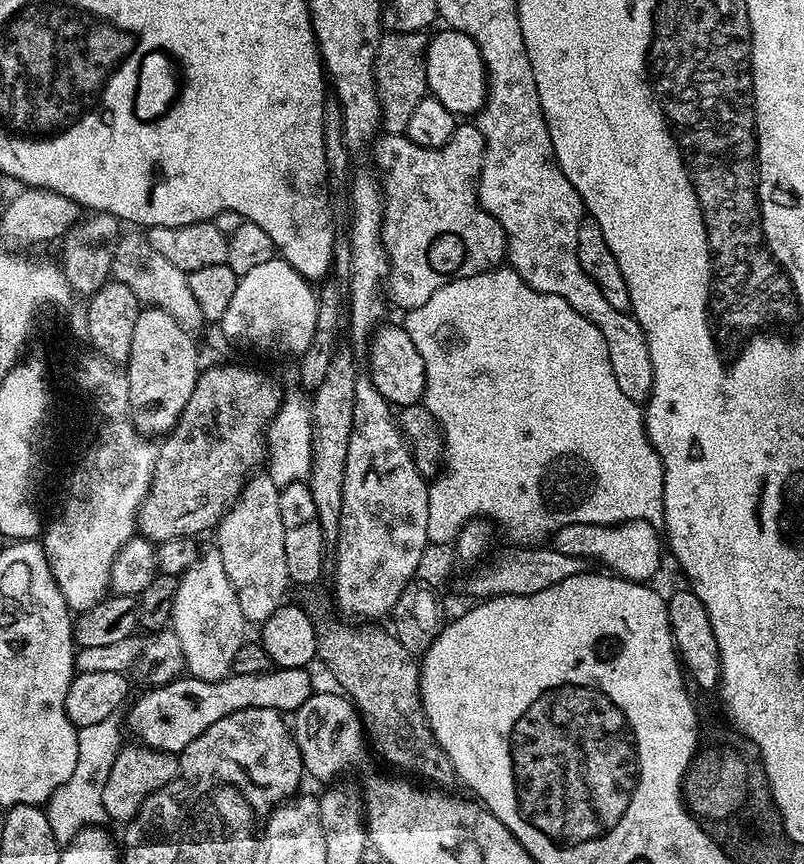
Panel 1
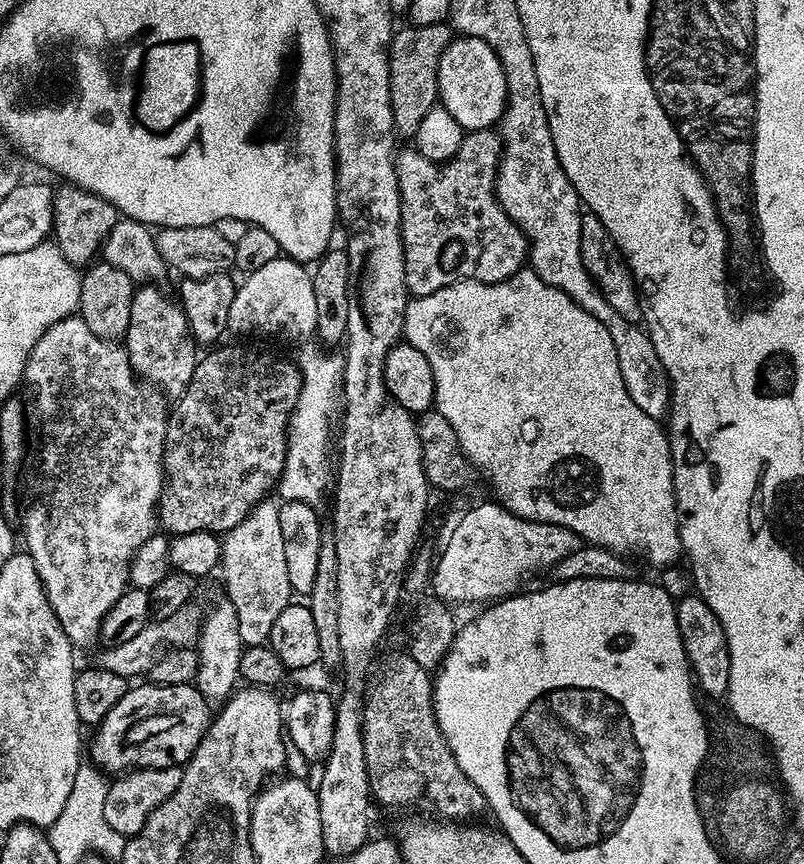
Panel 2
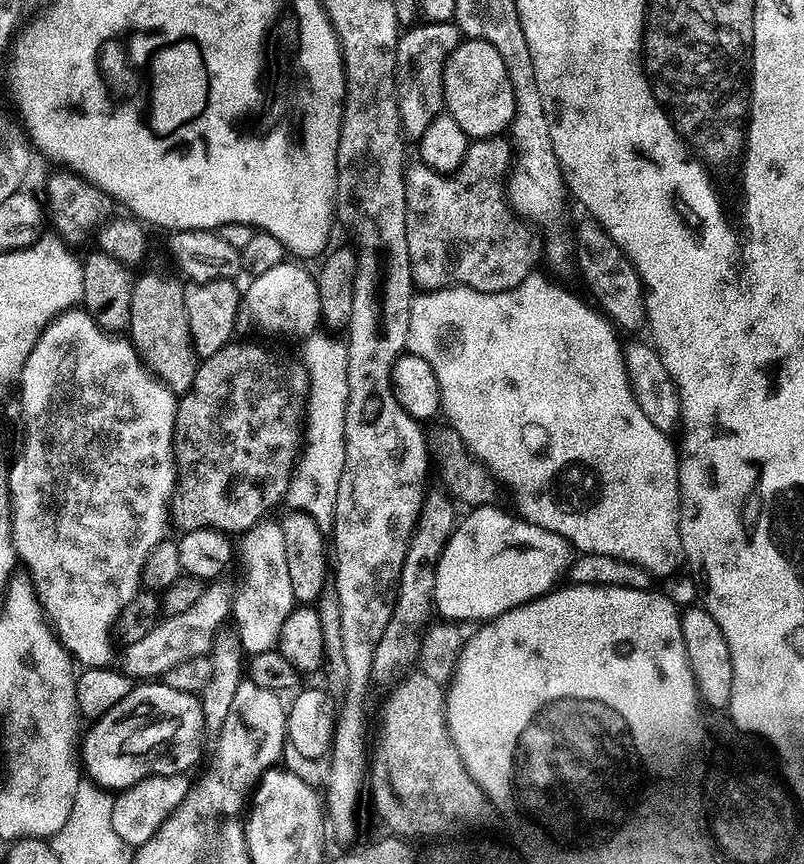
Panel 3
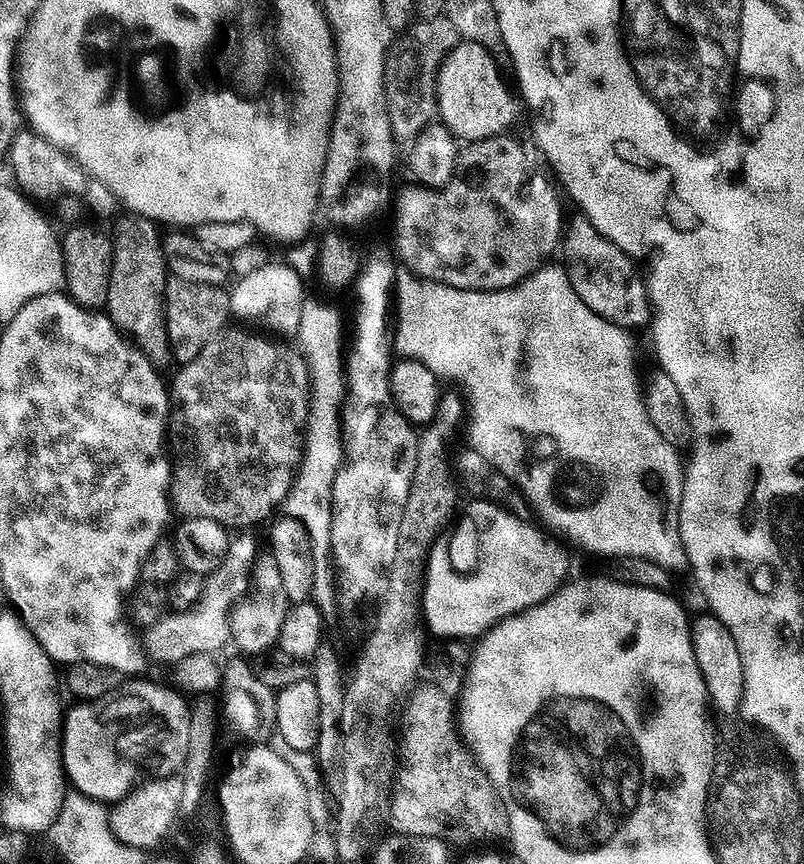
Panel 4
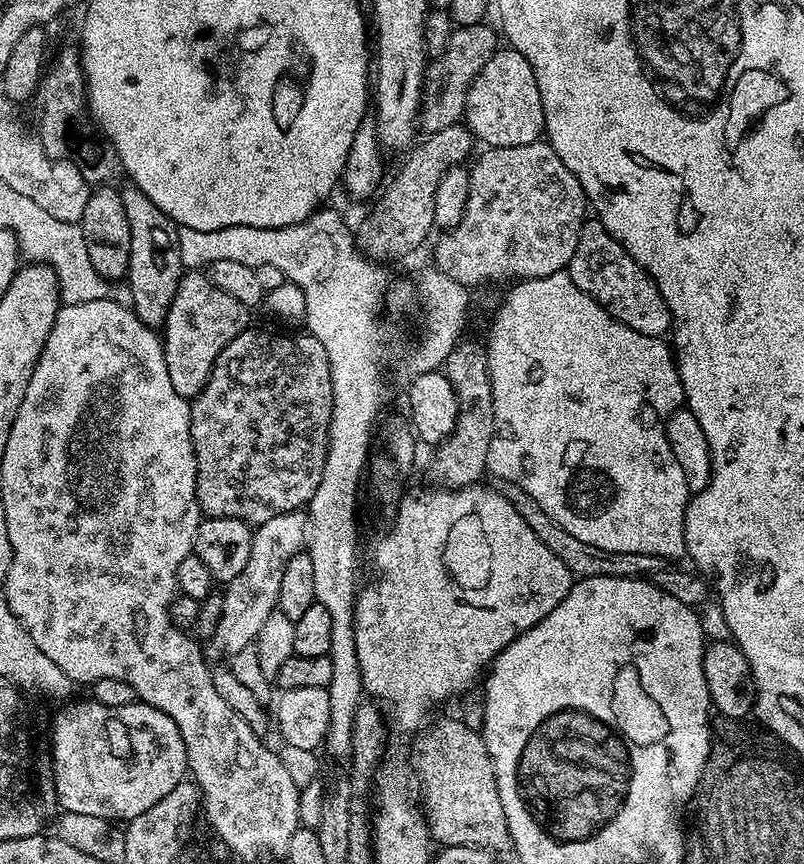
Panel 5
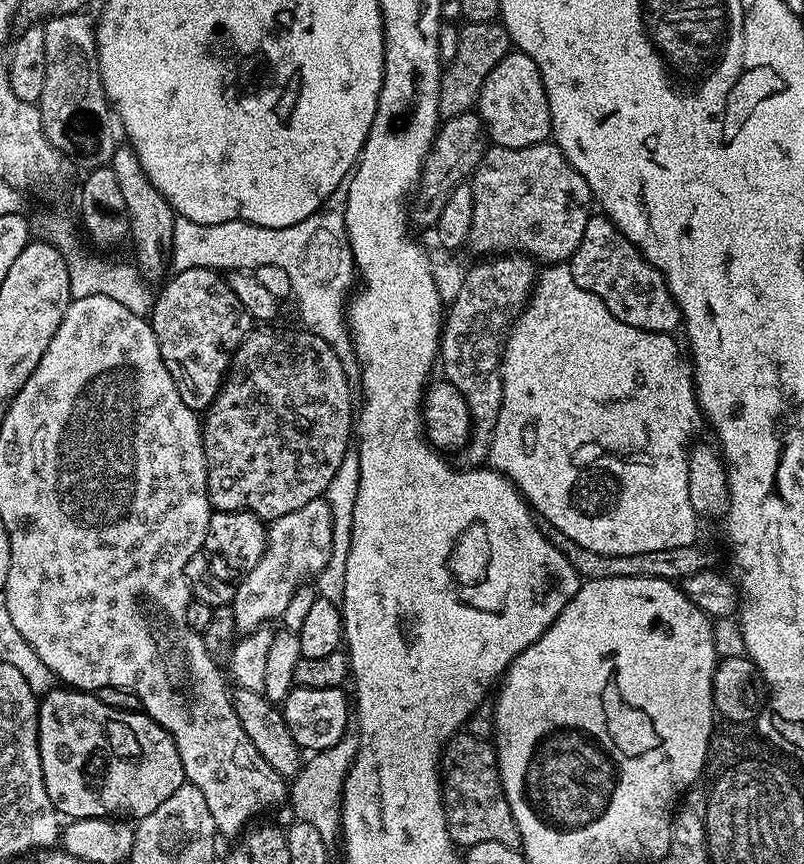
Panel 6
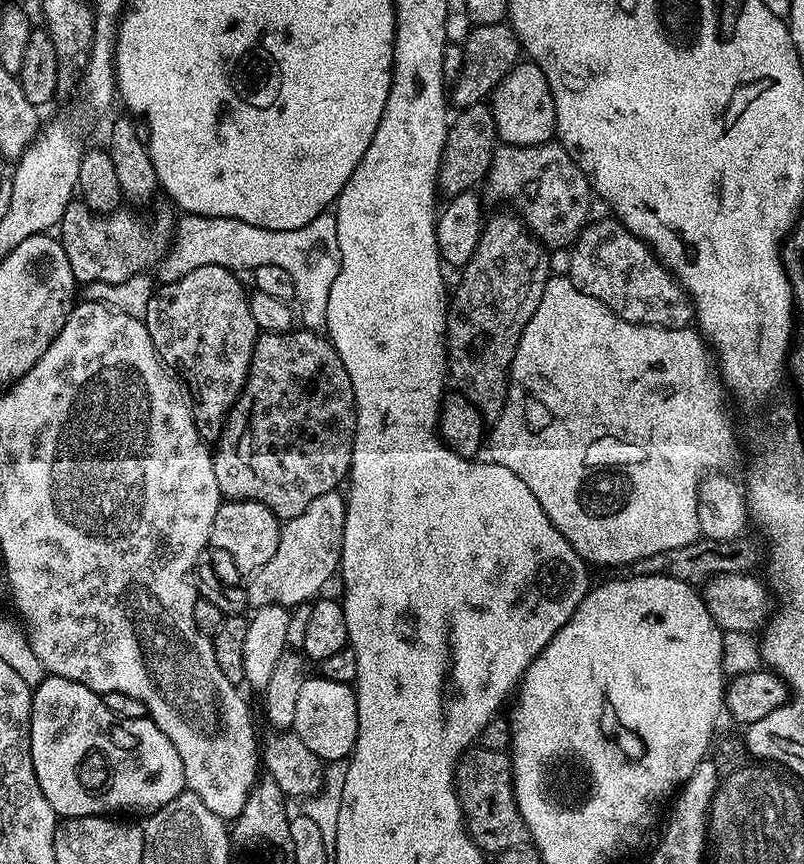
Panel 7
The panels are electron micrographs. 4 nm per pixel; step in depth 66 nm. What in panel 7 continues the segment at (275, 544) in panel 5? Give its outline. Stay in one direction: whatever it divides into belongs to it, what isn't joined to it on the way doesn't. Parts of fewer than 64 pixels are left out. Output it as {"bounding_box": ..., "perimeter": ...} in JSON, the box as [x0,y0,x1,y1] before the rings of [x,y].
{"bounding_box":[246,491,346,610],"perimeter":[[[339,491],[318,494],[310,506],[293,520],[283,521],[274,558],[259,568],[246,584],[248,602],[253,609],[280,604],[289,610],[319,597],[324,583],[337,575],[340,551],[344,545],[344,510],[346,500]]]}

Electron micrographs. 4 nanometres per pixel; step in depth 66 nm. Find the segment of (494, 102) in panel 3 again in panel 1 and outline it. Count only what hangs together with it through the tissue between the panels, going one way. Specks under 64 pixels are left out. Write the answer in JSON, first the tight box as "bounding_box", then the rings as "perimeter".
{"bounding_box":[424,27,486,118],"perimeter":[[[445,27],[436,37],[427,41],[424,51],[424,68],[428,79],[428,92],[440,100],[457,118],[468,116],[481,107],[486,95],[486,73],[480,47],[465,32]]]}

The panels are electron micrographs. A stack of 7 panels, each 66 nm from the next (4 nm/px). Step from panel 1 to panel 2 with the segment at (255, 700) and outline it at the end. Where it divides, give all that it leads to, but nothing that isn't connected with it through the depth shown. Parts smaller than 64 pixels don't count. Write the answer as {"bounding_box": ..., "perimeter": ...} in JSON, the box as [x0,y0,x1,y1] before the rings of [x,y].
{"bounding_box":[91,682,210,774],"perimeter":[[[145,682],[129,687],[128,692],[106,714],[104,721],[95,729],[96,737],[92,740],[91,763],[108,774],[123,774],[137,768],[178,768],[188,763],[192,752],[208,731],[210,712],[209,701],[204,699],[199,688],[192,684],[153,684]]]}

